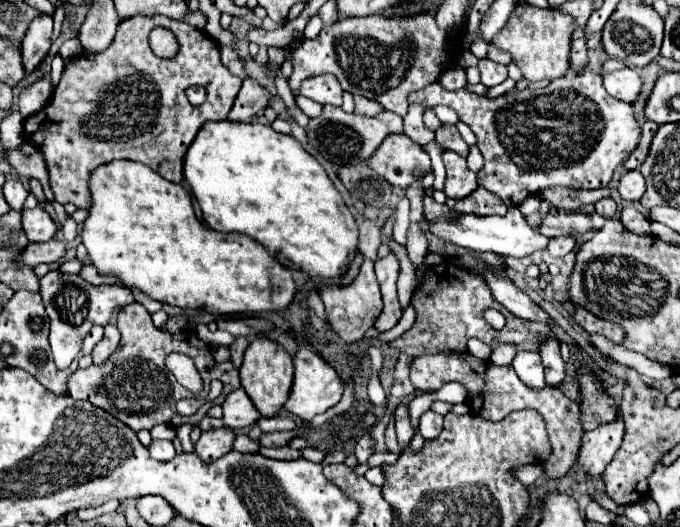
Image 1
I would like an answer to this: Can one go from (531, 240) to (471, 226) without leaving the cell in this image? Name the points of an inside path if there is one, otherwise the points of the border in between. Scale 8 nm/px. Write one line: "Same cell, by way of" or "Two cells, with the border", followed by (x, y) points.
Same cell, by way of (501, 232)

